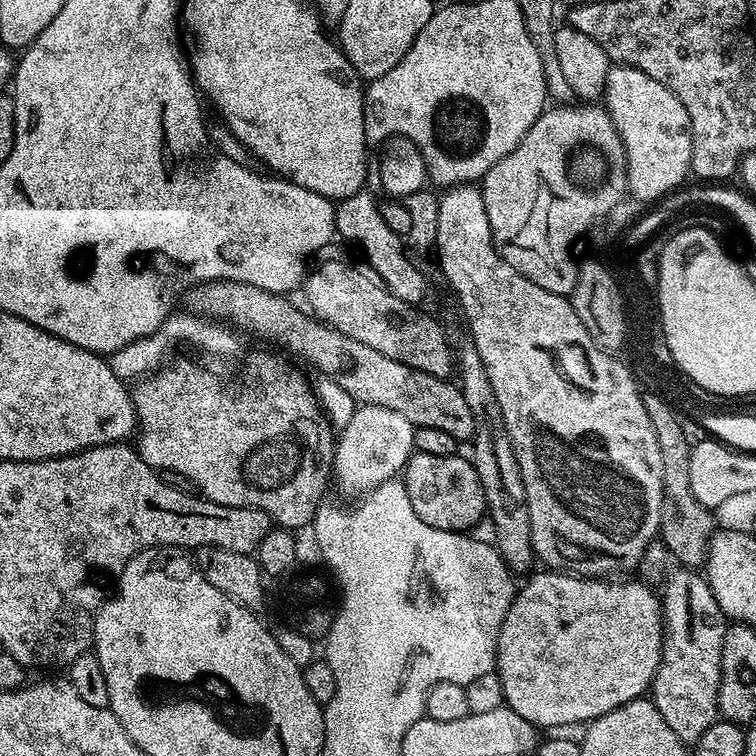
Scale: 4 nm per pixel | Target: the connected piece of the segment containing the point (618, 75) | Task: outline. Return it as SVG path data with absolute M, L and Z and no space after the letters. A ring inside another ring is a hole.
M623 66L609 67L602 100L624 143L631 199L656 202L679 189L685 183L683 180L689 179L692 167L692 131L686 106L682 106L682 102L678 102L662 82L654 82L650 74Z

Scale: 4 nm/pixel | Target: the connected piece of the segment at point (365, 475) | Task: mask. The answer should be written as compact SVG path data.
M365 404L357 407L350 422L339 429L334 440L332 471L335 487L337 484L346 495L359 498L382 486L382 482L397 479L413 454L415 433L416 429L402 418L402 414L386 410L386 406Z

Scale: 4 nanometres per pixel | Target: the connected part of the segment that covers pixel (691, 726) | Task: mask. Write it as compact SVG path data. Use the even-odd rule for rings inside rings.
M683 566L669 575L662 587L662 615L664 649L652 680L650 699L658 714L666 718L666 726L678 734L685 746L694 746L718 719L722 642L729 621L718 606L707 579L699 571Z

